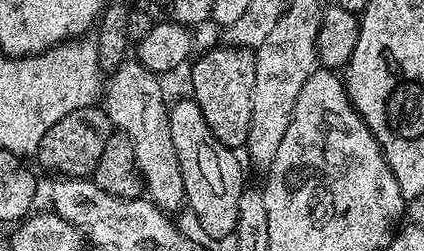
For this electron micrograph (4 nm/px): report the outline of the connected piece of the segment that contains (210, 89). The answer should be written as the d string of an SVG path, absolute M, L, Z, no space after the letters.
M219 44L215 50L202 54L198 59L193 59L194 67L190 70L190 86L194 103L204 112L204 120L208 128L212 128L212 136L220 140L228 149L238 152L245 147L248 140L249 125L252 121L252 92L256 81L255 51L245 50L242 46L228 46Z

